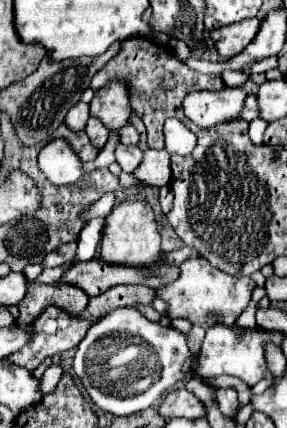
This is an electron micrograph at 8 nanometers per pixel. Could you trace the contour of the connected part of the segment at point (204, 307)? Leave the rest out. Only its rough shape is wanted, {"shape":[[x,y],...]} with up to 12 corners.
{"shape":[[206,258],[180,264],[158,288],[170,320],[188,318],[196,358],[204,330],[234,326],[250,304],[252,278],[230,276]]}

